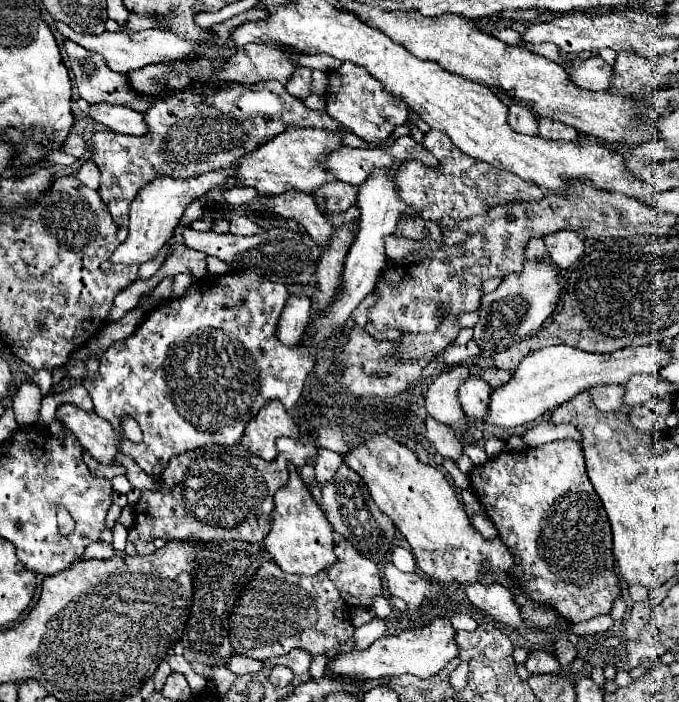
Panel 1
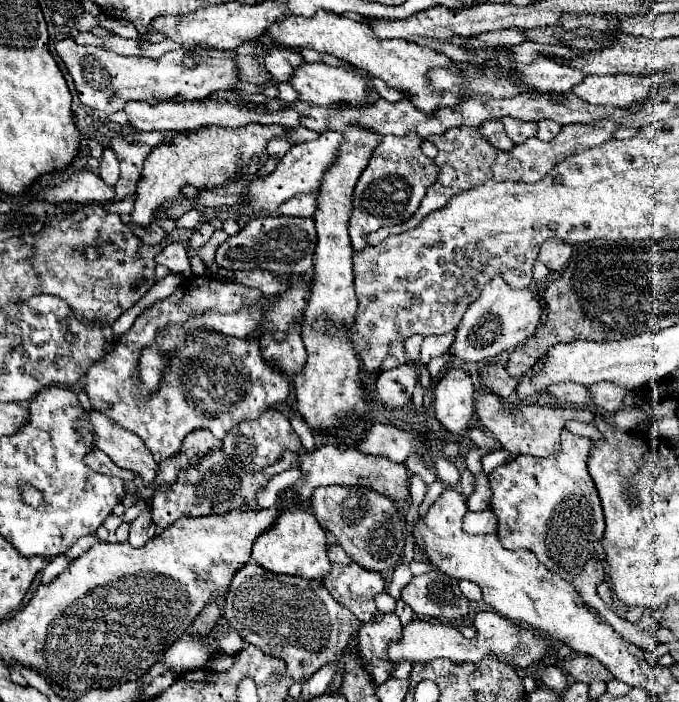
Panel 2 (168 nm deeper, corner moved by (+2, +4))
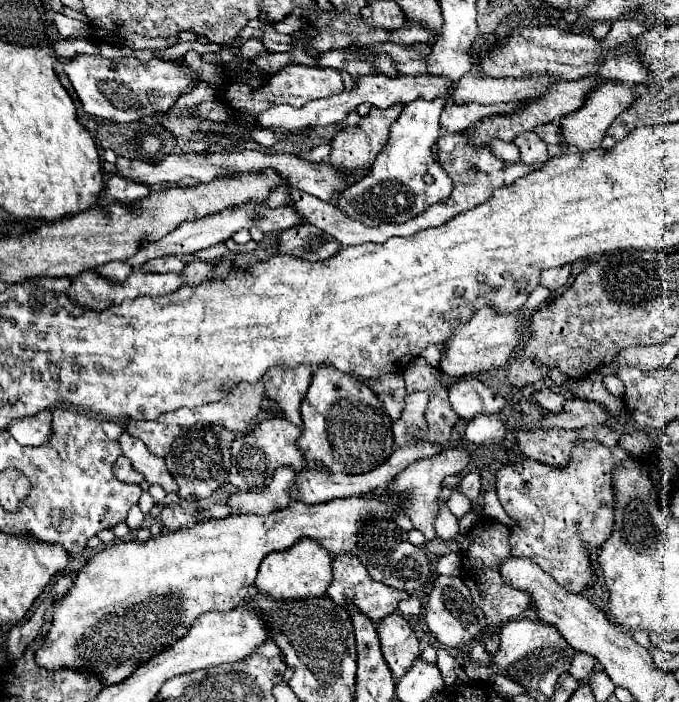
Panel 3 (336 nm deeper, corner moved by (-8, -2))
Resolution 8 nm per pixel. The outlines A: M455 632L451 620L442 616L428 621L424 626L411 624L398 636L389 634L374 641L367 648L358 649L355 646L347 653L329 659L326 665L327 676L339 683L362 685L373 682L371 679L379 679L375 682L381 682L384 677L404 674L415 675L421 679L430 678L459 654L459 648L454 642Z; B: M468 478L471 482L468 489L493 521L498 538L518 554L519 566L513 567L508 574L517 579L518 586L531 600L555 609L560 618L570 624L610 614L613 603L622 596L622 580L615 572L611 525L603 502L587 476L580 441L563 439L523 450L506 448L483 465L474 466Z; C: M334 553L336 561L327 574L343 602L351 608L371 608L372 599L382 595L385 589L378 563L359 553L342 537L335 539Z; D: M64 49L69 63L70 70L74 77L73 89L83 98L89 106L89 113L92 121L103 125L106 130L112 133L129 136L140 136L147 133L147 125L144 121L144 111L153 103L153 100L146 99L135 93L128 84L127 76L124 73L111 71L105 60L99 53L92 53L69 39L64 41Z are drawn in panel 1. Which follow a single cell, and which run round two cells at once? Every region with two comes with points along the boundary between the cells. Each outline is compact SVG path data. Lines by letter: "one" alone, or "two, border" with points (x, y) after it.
A: one
B: one
C: one
D: two, border (90, 105), (98, 102), (123, 104), (143, 113)

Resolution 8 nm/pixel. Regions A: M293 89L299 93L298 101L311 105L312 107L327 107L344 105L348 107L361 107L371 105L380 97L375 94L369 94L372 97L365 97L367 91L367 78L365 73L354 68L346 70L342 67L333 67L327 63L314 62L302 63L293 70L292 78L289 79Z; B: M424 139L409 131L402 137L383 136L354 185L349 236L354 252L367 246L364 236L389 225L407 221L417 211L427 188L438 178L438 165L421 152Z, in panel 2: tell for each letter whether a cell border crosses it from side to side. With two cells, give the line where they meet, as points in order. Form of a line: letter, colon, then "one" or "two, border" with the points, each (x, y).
A: one
B: one

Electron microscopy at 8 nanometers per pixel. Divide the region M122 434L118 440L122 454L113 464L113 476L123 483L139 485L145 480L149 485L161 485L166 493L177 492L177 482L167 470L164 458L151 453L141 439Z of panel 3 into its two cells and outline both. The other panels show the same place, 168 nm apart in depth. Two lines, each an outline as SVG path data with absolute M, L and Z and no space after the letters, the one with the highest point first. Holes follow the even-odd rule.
M122 433L119 437L122 454L131 462L135 471L143 475L143 478L149 485L161 485L166 493L177 492L177 482L173 480L167 470L164 458L157 457L147 449L141 439L131 437L128 433Z
M123 454L115 460L112 471L113 476L123 483L139 485L144 481L143 475L133 469L131 462L127 459L127 457L124 457Z

